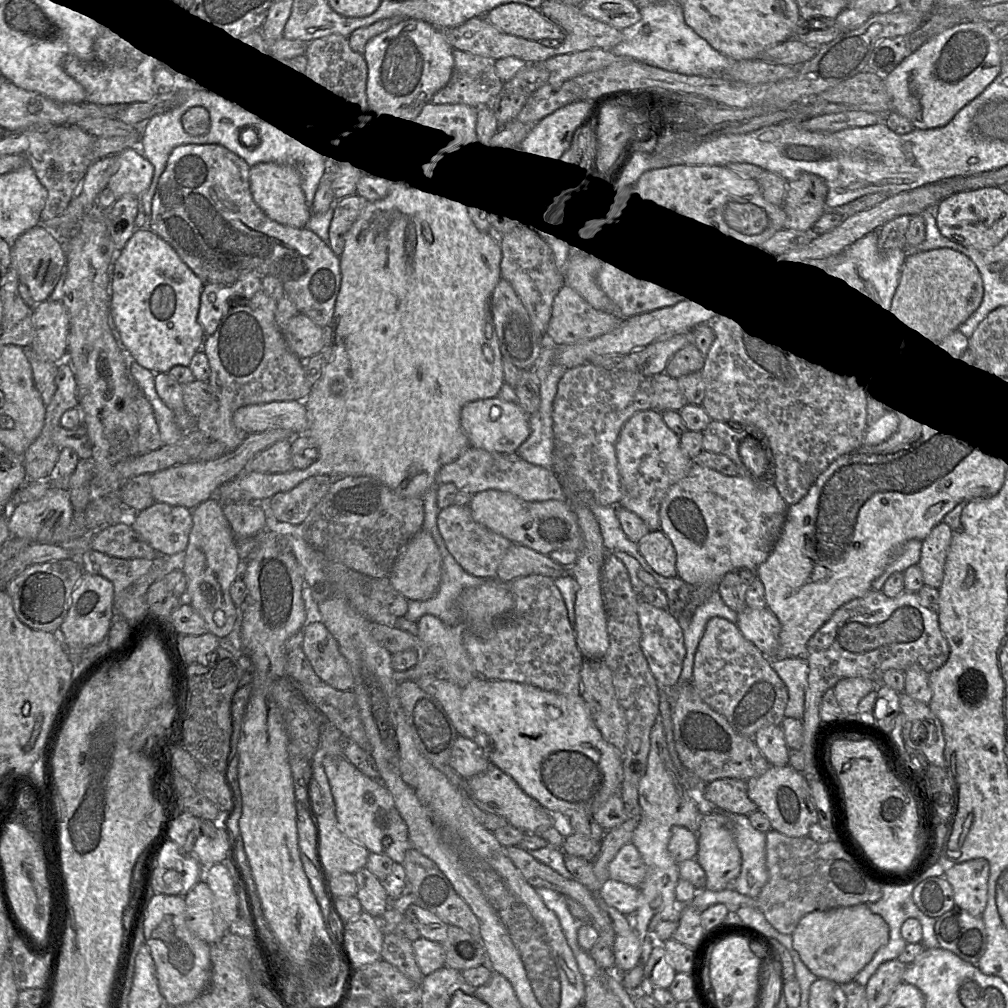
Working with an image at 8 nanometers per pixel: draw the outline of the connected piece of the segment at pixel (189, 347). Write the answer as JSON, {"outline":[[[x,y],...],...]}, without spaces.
{"outline":[[[135,230],[120,252],[113,270],[110,313],[123,345],[135,362],[154,373],[167,373],[176,365],[188,366],[206,337],[197,320],[204,286],[199,277],[181,260],[175,250],[152,230]]]}

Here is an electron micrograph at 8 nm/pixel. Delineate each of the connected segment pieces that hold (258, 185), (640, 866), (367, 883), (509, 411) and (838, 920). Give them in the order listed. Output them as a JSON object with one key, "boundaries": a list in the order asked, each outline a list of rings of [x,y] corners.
{"boundaries":[[[[274,162],[258,163],[250,170],[250,189],[255,203],[272,220],[296,228],[306,228],[312,216],[301,187],[298,170],[285,164]]],[[[630,841],[624,844],[608,865],[609,877],[639,887],[644,881],[647,868],[635,847]]],[[[366,867],[360,868],[355,873],[357,882],[356,896],[363,911],[373,917],[381,916],[389,907],[390,898],[380,879]]],[[[499,397],[468,403],[461,410],[460,423],[470,447],[488,452],[517,453],[530,436],[529,415],[518,403],[507,402]]],[[[858,904],[808,913],[801,918],[791,936],[794,949],[813,974],[843,985],[854,981],[855,976],[873,959],[879,949],[888,943],[889,934],[889,926],[881,916],[873,913],[867,905]]]]}

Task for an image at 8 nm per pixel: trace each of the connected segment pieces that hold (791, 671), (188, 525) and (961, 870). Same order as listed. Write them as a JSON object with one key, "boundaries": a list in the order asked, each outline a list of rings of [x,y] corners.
{"boundaries":[[[[806,658],[772,659],[772,667],[788,689],[785,717],[802,721],[805,708],[805,694],[808,686],[809,665]]],[[[155,502],[131,518],[132,529],[160,555],[186,550],[192,529],[192,510]]],[[[977,858],[955,864],[944,872],[944,876],[936,877],[945,877],[949,882],[954,894],[954,904],[957,907],[973,916],[982,918],[988,898],[989,863],[986,859]]]]}

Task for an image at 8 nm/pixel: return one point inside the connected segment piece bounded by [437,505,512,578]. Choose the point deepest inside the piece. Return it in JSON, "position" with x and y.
{"position":[478,550]}

